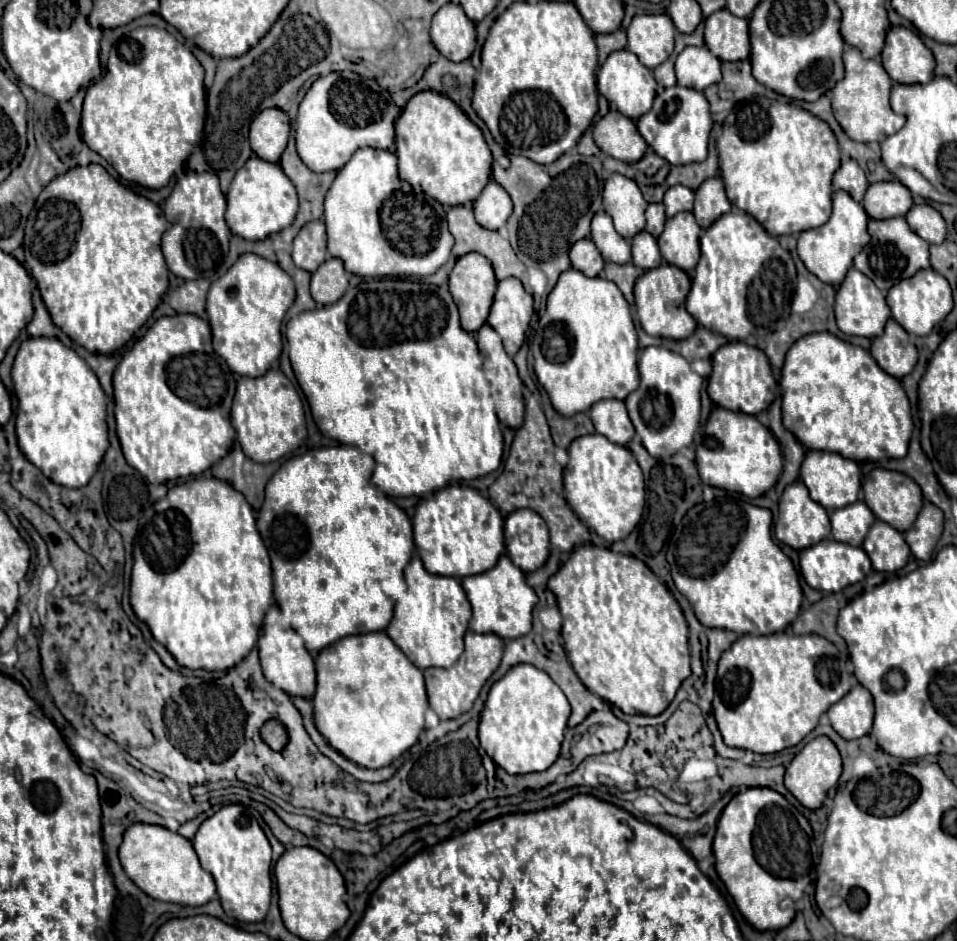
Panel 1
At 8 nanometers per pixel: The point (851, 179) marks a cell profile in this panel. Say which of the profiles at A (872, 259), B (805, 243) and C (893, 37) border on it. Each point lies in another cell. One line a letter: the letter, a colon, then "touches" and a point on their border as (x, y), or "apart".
A: apart
B: touches (849, 195)
C: apart

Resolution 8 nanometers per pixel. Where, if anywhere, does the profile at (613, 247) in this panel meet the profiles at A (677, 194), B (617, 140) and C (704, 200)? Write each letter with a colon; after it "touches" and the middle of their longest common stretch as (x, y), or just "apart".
A: apart
B: apart
C: apart

